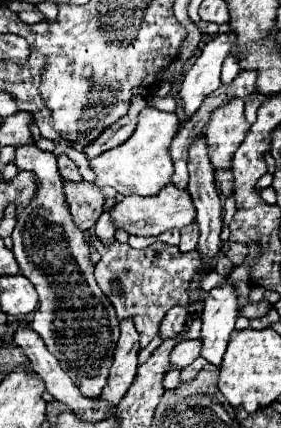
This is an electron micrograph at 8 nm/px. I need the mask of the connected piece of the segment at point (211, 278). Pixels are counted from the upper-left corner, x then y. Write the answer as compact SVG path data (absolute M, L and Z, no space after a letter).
M215 271L207 273L207 275L203 275L201 278L201 288L209 292L213 287L216 287L217 284L220 282L220 284L223 284L224 277L217 274Z

